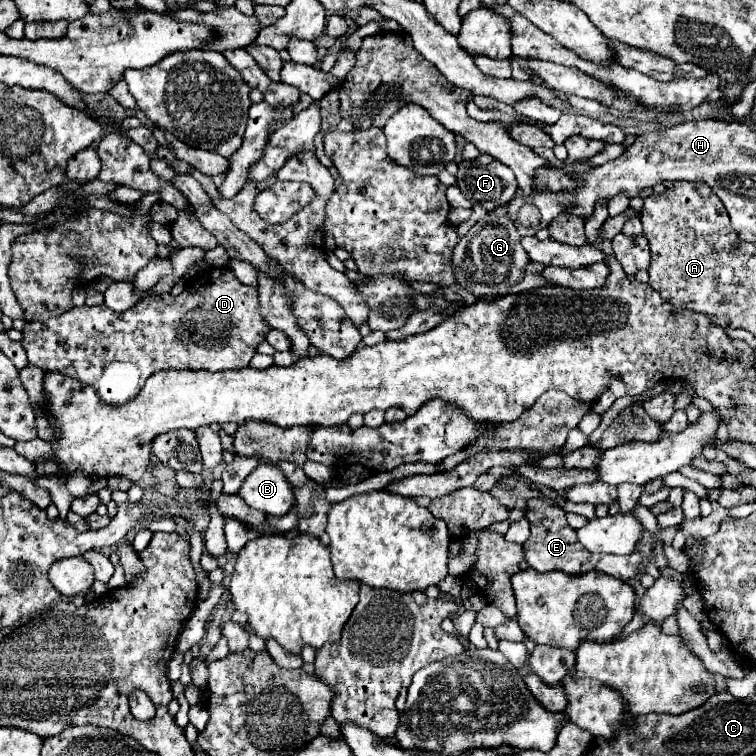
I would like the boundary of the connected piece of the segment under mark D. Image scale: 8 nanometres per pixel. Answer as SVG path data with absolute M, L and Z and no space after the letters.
M228 266L206 270L194 278L182 294L152 294L136 302L130 310L116 314L106 304L72 308L46 322L26 322L22 330L22 346L28 362L42 370L58 370L96 388L98 396L108 404L124 404L138 396L144 382L158 370L190 368L190 370L240 370L250 364L256 346L266 340L268 324L260 316L256 286L242 284Z

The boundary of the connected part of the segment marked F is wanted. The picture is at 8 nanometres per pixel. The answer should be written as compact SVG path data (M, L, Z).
M480 154L474 162L460 162L458 166L456 178L462 194L488 212L508 204L520 190L512 170L486 154Z

